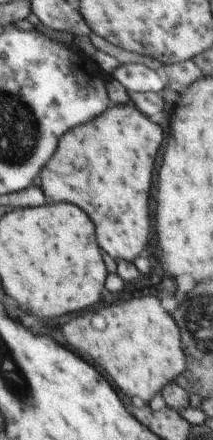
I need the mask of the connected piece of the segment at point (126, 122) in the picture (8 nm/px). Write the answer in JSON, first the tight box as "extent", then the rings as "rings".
{"extent":[41,102,163,263],"rings":[[[132,102],[109,105],[103,113],[105,115],[95,119],[93,123],[79,125],[75,127],[75,131],[67,131],[67,135],[63,135],[55,155],[51,155],[51,159],[41,169],[41,189],[45,194],[46,203],[51,195],[51,203],[69,201],[87,211],[87,215],[91,215],[95,223],[101,249],[107,251],[113,259],[123,259],[131,263],[133,259],[137,259],[137,255],[145,253],[149,237],[153,233],[149,199],[153,187],[155,157],[163,143],[163,133],[161,127],[149,121]]]}

